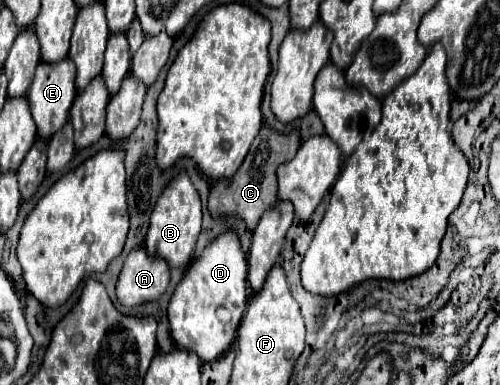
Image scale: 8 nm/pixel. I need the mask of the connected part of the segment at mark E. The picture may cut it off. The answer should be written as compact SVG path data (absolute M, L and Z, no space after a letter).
M63 59L57 63L39 63L39 69L35 71L35 79L31 83L31 89L27 93L29 105L31 105L31 113L33 119L37 123L37 133L43 139L49 139L55 131L59 131L67 119L69 119L69 109L73 105L73 99L77 95L77 87L75 87L75 65L71 59Z

